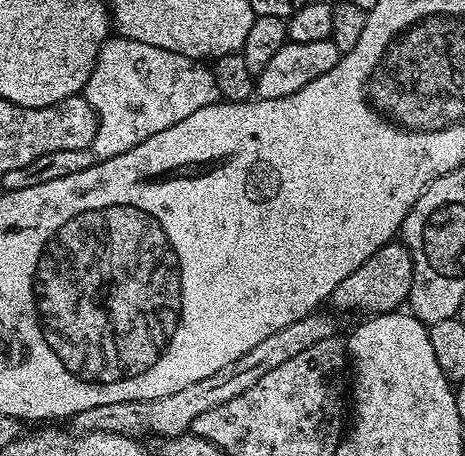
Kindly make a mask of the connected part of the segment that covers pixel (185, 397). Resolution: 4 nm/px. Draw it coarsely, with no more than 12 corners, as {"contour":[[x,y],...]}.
{"contour":[[312,311],[178,393],[86,409],[76,433],[183,435],[270,369],[337,334]]}

